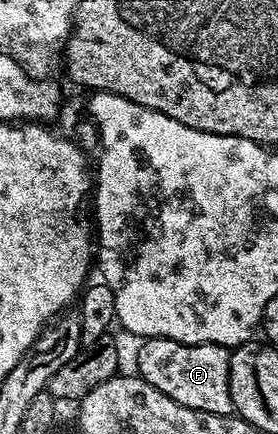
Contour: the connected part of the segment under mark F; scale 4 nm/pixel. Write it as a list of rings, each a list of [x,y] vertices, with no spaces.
[[[146,338],[140,343],[136,373],[147,384],[159,388],[163,396],[187,404],[187,408],[199,408],[199,412],[216,414],[234,413],[229,387],[229,355],[224,346],[215,344],[183,344],[170,338]]]

